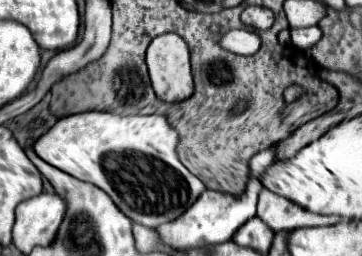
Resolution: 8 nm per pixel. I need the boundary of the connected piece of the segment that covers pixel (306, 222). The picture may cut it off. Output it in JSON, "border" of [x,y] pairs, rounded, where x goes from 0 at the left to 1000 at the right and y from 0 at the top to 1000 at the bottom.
{"border":[[[724,734],[713,766],[713,844],[757,898],[807,898],[807,891],[845,891],[845,883],[912,883],[934,875],[950,852],[934,844],[878,844],[856,820],[829,820],[823,797],[785,781],[779,766],[740,750]]]}

